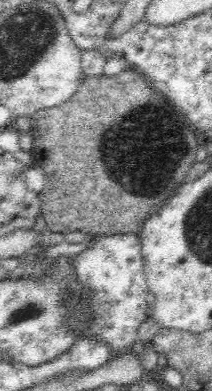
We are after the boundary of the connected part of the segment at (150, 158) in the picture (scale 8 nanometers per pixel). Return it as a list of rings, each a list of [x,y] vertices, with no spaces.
[[[128,67],[117,76],[84,76],[78,85],[78,90],[67,100],[55,107],[39,110],[33,113],[32,127],[29,131],[33,136],[31,157],[33,163],[41,166],[45,172],[46,182],[38,197],[41,202],[40,211],[47,222],[47,232],[81,231],[89,237],[106,236],[120,233],[137,233],[143,226],[148,216],[172,196],[178,187],[185,183],[185,175],[189,165],[195,161],[195,151],[189,151],[189,123],[175,121],[173,109],[167,105],[161,93],[153,91],[150,82],[145,76],[133,67]]]

